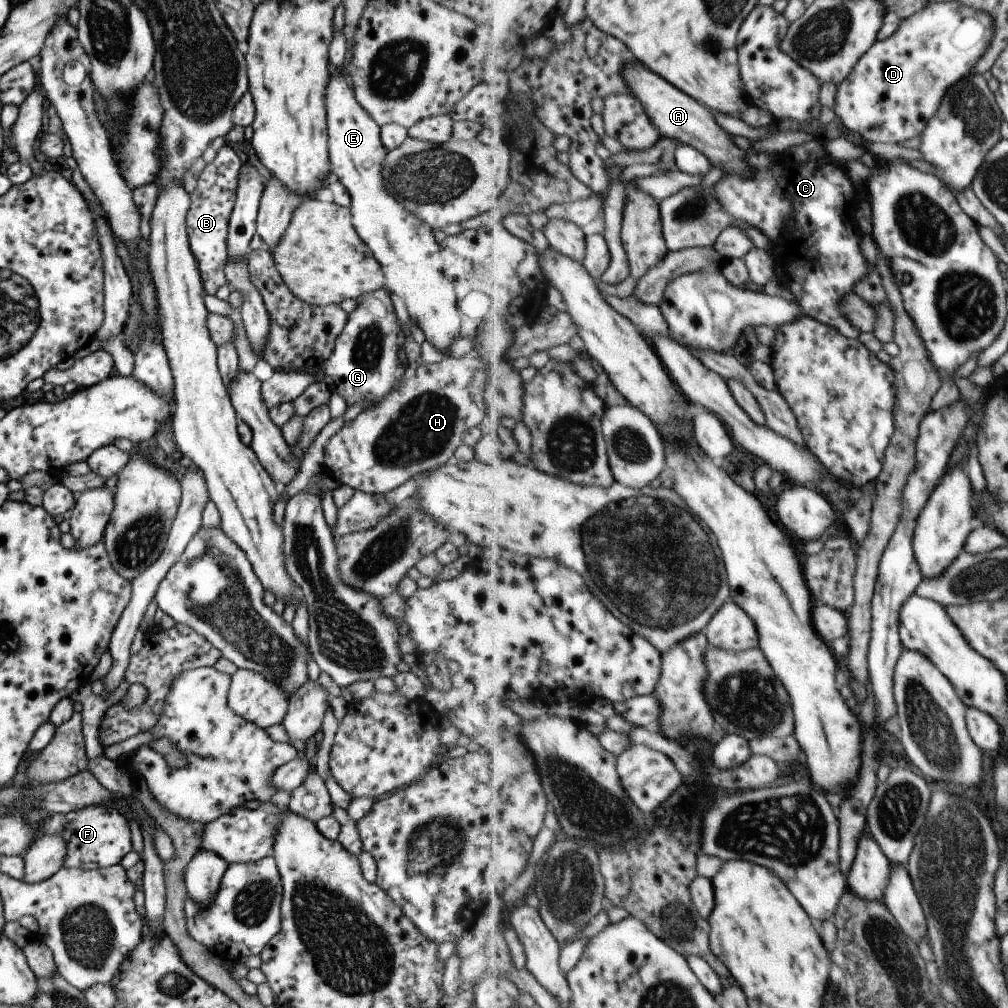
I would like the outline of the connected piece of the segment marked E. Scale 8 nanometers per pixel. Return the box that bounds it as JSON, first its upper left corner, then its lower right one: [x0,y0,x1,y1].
[325,69,460,356]

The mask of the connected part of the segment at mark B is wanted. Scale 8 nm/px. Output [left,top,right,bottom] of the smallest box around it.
[185,144,242,295]

